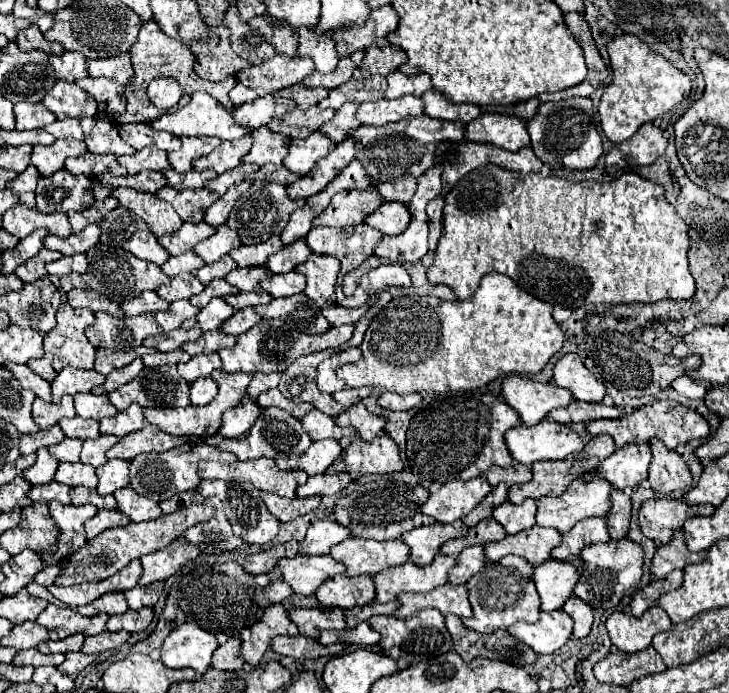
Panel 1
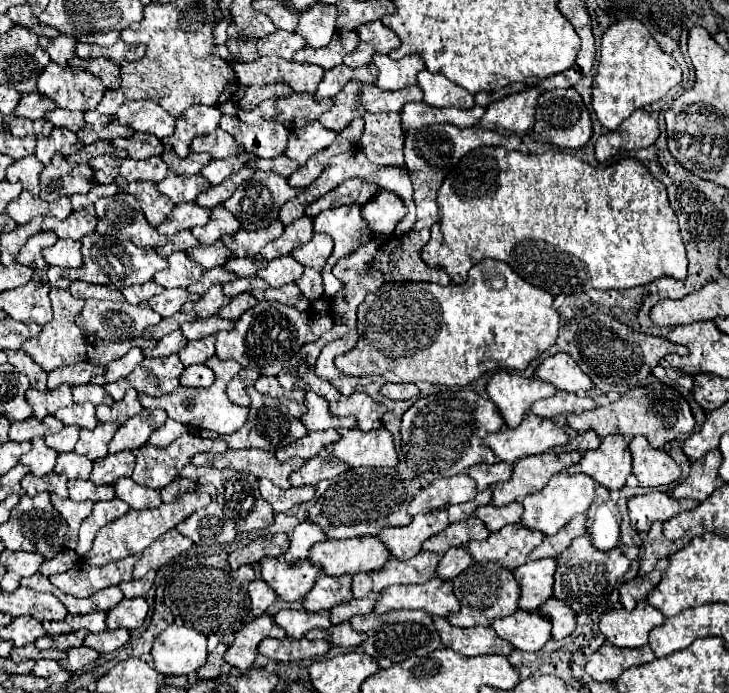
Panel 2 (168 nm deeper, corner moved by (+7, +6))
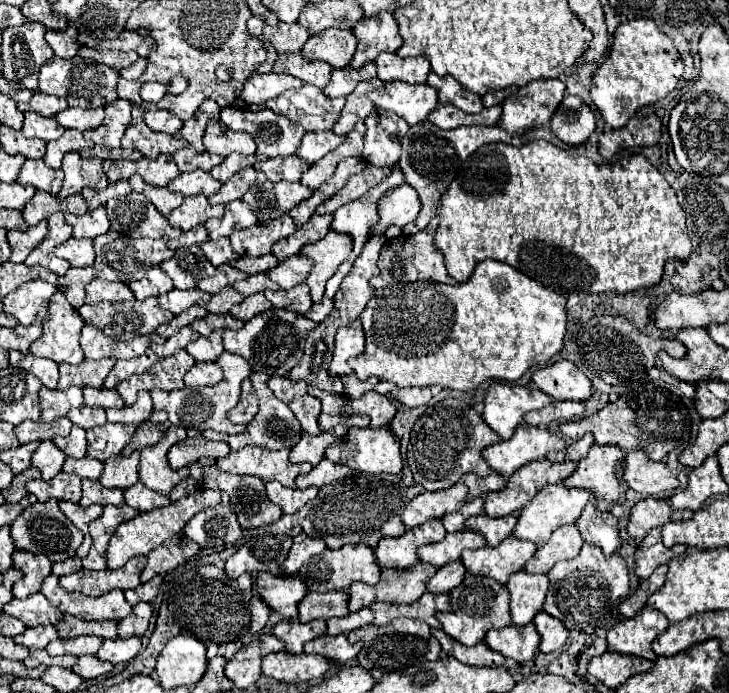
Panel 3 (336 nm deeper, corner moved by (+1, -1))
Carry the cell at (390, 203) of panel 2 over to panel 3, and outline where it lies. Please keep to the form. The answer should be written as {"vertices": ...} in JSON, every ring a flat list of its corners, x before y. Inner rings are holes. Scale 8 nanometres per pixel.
{"vertices":[[410,184,396,186,378,200,380,220,374,226,374,234,384,232,392,224,396,226,410,224,418,216,418,212,420,212,420,198,416,190]]}

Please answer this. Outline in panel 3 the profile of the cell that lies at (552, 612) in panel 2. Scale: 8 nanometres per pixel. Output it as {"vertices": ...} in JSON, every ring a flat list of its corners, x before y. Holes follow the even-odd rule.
{"vertices":[[538,612,532,622,538,628,538,634,542,636,542,644,538,646,540,652,554,652,566,642,568,630,562,626,562,622,552,618,550,614]]}

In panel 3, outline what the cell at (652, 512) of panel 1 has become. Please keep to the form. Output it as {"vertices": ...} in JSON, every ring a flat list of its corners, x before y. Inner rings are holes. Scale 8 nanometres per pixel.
{"vertices":[[646,498,642,502,638,502,636,506,632,506,630,510,630,522,628,522,628,534,640,542,650,528,660,528,668,522,678,522,678,520,686,520,690,518,692,512,690,510,674,510,670,506,668,500,654,500,654,498]]}

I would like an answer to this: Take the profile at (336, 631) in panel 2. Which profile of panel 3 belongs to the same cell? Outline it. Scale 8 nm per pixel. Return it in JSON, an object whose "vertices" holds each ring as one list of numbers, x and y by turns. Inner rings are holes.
{"vertices":[[324,634,324,636,314,638,314,640,304,644,306,654,320,654,320,656,324,656,324,658,328,658,332,662,340,662,340,664,356,658,360,648,362,648,362,642,350,644,344,634,340,634,340,636]]}

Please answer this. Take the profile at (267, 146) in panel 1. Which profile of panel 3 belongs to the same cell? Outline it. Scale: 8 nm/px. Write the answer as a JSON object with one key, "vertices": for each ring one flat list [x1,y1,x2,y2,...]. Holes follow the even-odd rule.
{"vertices":[[226,106,220,108,220,120,234,130,250,132,258,146,258,154,266,154,268,158,292,156,306,134,300,124,294,124,286,116,280,116,268,108,250,112]]}

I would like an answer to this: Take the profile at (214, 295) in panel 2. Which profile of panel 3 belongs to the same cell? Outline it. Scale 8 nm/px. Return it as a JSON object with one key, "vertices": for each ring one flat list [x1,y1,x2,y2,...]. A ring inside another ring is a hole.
{"vertices":[[224,288,220,290,218,294,214,294,206,304,204,308,208,312,216,312,216,314,226,314,234,304,240,304,244,300,244,296,240,292,234,292,234,288]]}

